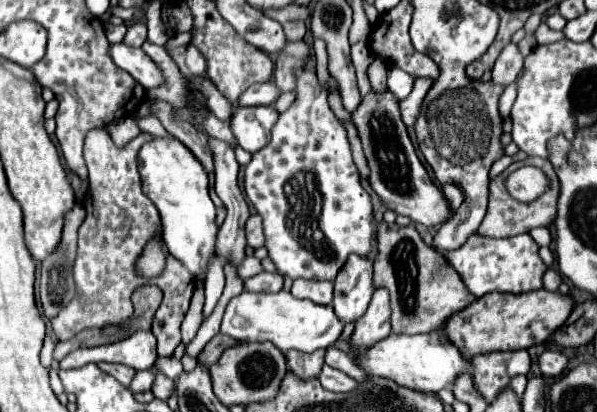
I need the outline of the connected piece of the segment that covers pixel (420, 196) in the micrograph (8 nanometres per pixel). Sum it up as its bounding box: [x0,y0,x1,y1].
[350,92,452,228]

